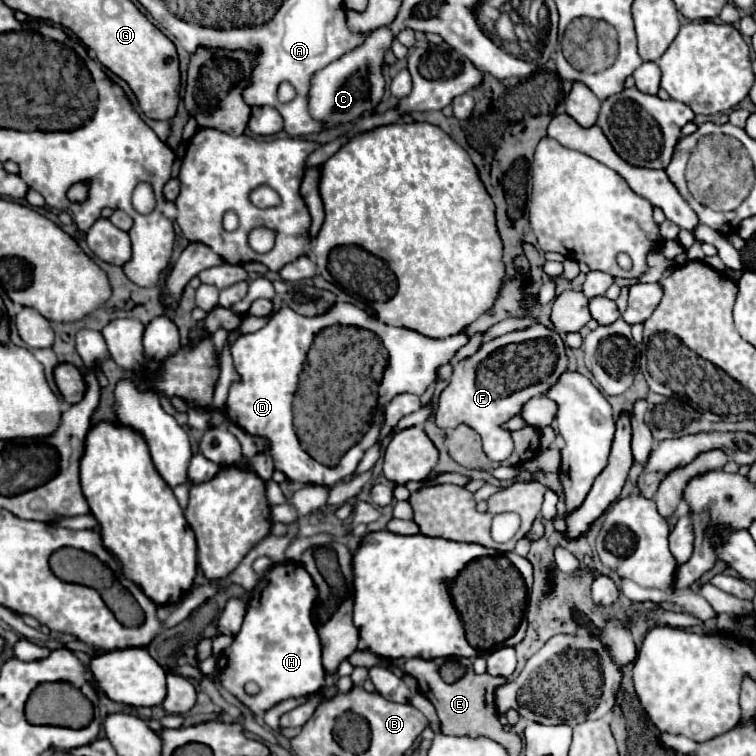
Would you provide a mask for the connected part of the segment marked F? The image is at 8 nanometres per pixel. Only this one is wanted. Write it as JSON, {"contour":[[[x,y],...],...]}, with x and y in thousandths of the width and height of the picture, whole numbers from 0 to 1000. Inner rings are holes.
{"contour":[[[716,429],[679,437],[663,447],[642,452],[626,471],[602,484],[594,511],[581,524],[575,558],[586,569],[618,561],[636,577],[642,601],[649,608],[663,611],[679,598],[679,582],[673,571],[660,566],[660,561],[684,550],[700,526],[729,513],[747,489],[747,458],[737,439],[726,439],[726,434]]]}

